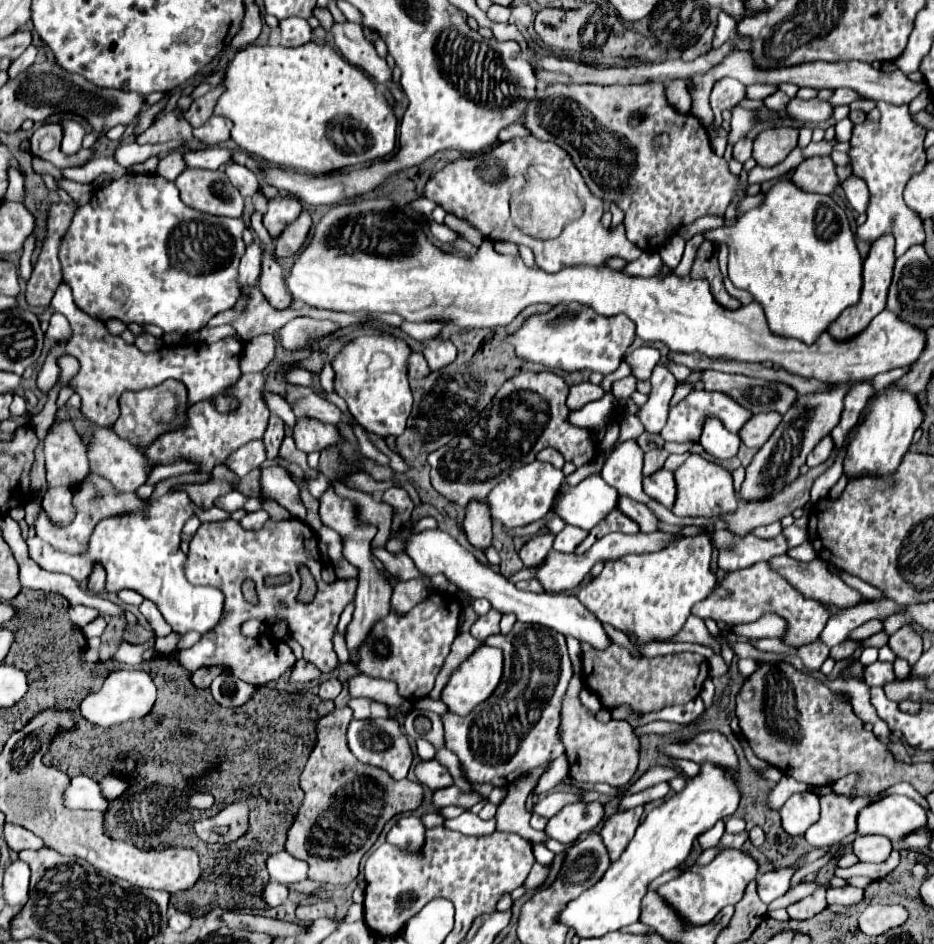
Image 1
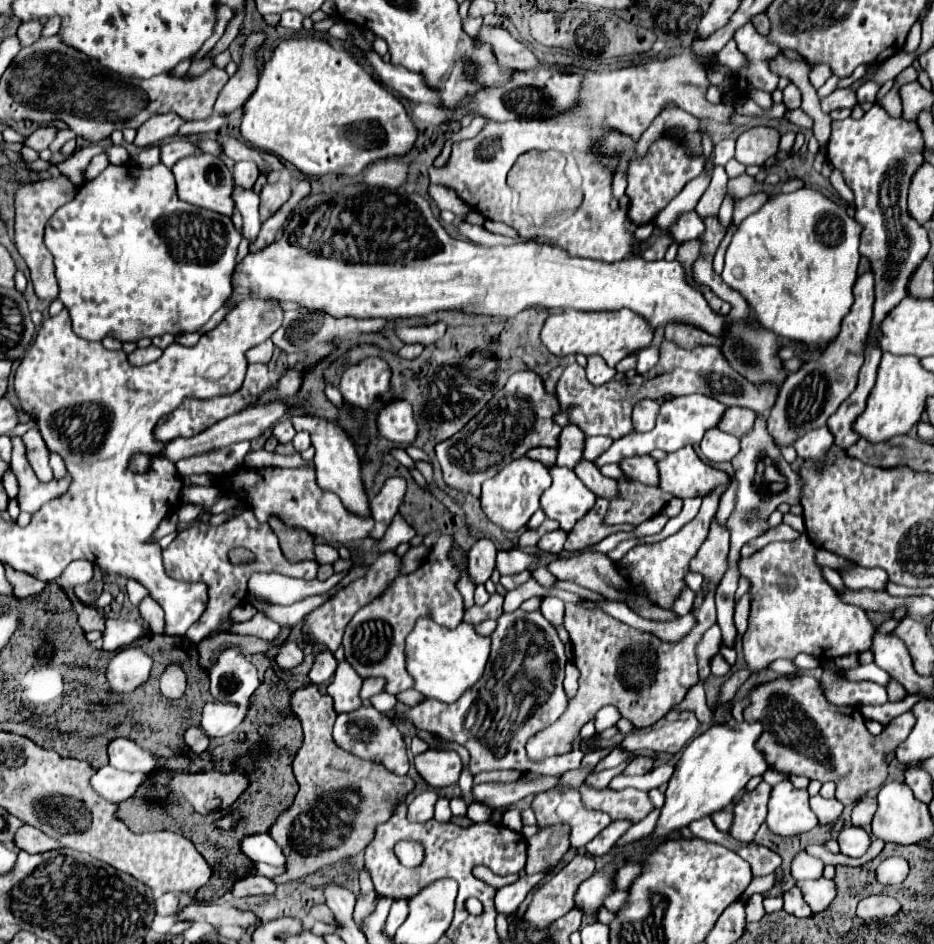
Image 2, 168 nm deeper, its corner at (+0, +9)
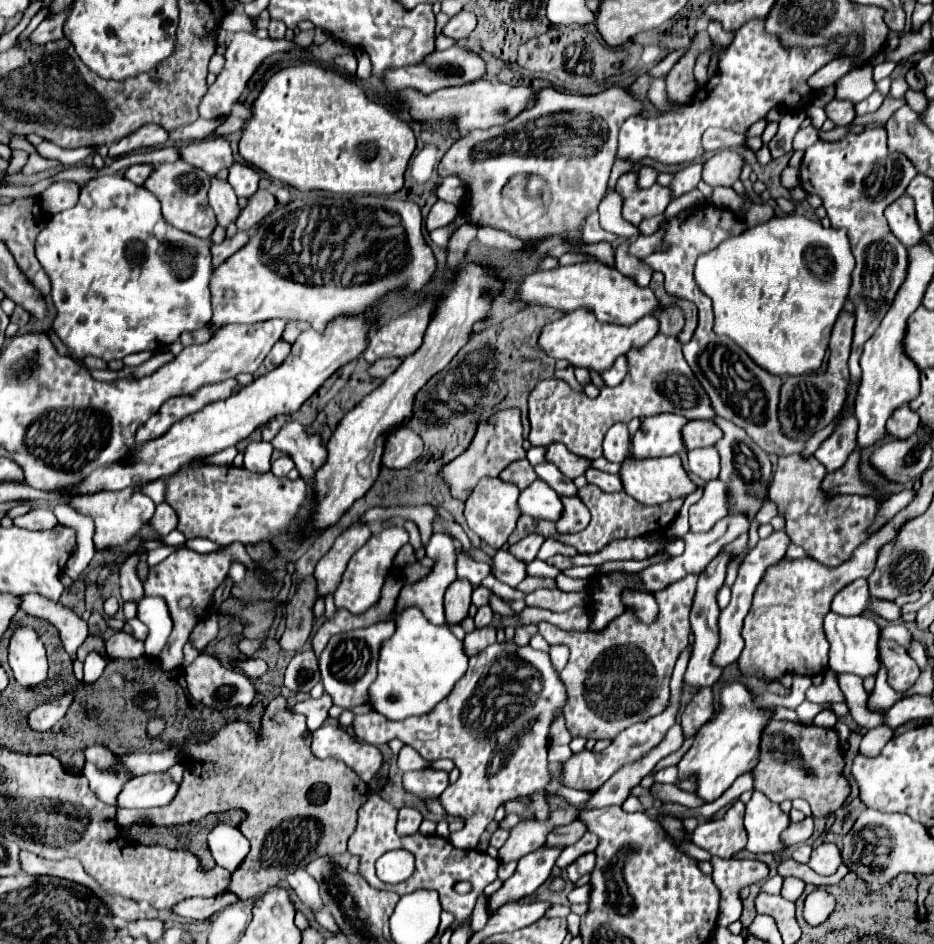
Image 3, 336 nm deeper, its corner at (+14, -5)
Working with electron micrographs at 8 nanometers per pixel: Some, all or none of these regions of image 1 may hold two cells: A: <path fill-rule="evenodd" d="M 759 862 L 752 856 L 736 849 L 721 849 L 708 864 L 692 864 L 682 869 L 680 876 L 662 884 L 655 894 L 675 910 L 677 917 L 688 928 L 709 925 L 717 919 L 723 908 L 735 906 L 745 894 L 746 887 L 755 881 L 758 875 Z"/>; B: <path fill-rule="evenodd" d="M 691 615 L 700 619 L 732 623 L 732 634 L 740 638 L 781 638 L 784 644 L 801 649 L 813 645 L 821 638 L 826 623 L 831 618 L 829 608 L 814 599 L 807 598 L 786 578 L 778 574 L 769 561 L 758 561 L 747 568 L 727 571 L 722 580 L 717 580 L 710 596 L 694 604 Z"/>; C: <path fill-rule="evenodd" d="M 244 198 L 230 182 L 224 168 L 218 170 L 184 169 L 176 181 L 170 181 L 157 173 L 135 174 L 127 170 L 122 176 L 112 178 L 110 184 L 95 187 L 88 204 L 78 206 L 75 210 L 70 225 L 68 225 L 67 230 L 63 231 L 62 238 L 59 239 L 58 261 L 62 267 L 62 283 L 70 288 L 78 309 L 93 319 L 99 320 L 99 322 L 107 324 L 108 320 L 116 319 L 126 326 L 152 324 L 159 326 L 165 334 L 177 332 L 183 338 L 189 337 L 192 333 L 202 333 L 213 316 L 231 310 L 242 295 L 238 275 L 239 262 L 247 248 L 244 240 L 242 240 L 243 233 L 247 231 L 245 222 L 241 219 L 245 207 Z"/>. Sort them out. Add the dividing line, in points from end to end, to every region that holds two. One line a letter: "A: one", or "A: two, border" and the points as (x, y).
A: one
B: two, border (733, 624), (755, 621), (764, 613), (774, 613), (780, 616), (786, 625), (781, 637)
C: two, border (175, 181), (174, 184), (179, 197), (187, 205), (212, 215), (240, 218)

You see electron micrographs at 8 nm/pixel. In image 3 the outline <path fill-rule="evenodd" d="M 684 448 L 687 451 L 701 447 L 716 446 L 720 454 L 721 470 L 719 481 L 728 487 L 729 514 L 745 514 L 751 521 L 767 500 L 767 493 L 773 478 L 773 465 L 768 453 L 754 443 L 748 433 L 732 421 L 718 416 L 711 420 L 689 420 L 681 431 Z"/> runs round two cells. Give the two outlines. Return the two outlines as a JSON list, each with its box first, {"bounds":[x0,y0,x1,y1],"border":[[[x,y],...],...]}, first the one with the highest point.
[{"bounds":[711,416,773,521],"border":[[[718,416],[711,419],[722,431],[723,435],[715,444],[720,454],[721,470],[719,481],[725,482],[728,487],[729,514],[745,514],[751,521],[767,500],[767,493],[773,478],[773,465],[768,459],[768,453],[754,443],[748,433],[741,430],[732,421],[722,419]]]},{"bounds":[681,420,723,451],"border":[[[689,420],[681,431],[687,451],[715,446],[723,433],[712,420]]]}]

